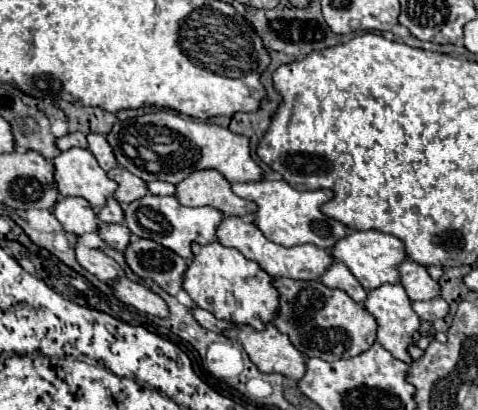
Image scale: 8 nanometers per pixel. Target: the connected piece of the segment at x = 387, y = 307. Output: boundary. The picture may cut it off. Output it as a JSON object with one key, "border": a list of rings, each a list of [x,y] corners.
{"border":[[[400,283],[398,285],[382,285],[382,287],[368,293],[364,307],[378,321],[378,339],[376,341],[382,347],[386,347],[396,359],[402,359],[408,364],[413,363],[414,360],[408,353],[408,345],[412,343],[412,333],[418,331],[418,327],[420,327],[420,319],[418,319],[416,311],[412,309],[412,301],[410,301],[406,289]]]}

